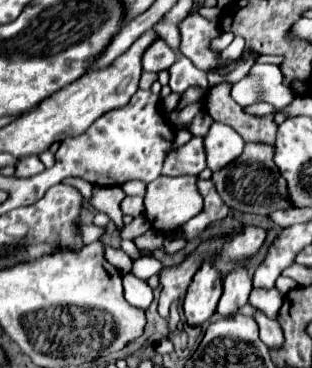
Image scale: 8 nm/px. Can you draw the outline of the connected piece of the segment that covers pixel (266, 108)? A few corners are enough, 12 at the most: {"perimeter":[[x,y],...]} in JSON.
{"perimeter":[[265,102],[253,104],[244,110],[255,116],[277,112]]}

